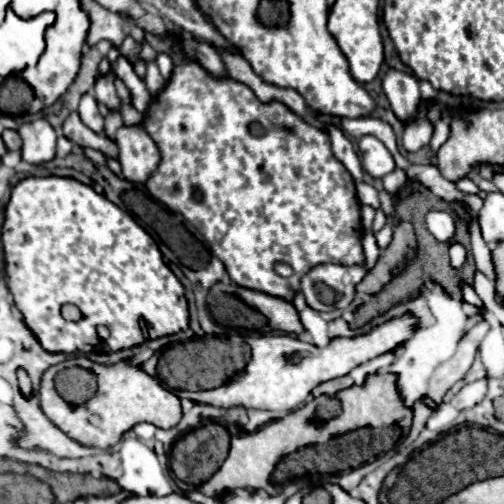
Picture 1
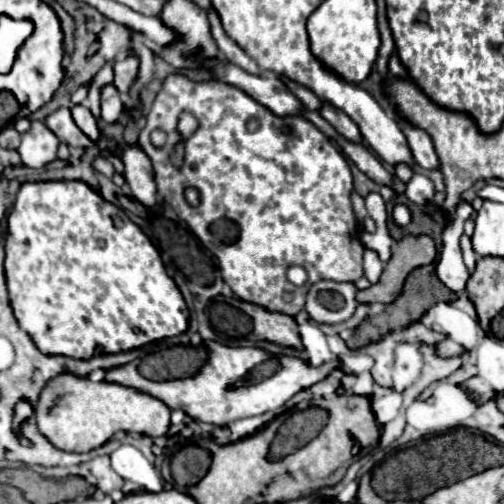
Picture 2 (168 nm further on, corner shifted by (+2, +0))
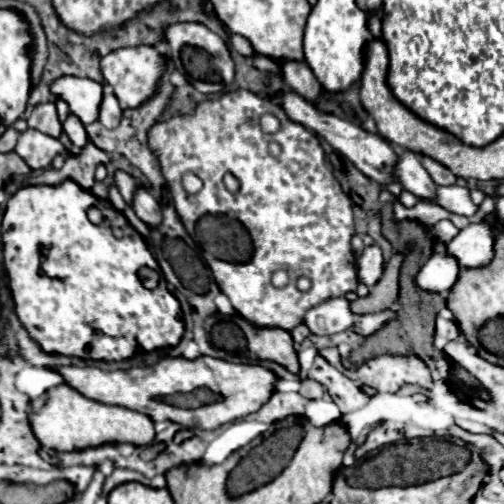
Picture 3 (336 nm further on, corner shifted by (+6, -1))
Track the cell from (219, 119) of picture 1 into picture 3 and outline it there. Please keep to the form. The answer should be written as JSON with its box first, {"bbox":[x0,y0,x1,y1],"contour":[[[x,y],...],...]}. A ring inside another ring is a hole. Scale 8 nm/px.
{"bbox":[148,90,358,332],"contour":[[[234,90],[218,100],[204,100],[196,106],[194,112],[186,116],[174,116],[166,122],[158,122],[150,130],[148,138],[150,148],[158,156],[158,162],[162,166],[162,174],[170,186],[174,206],[178,216],[182,218],[184,226],[188,230],[196,228],[196,222],[206,214],[226,214],[240,224],[246,226],[252,242],[254,242],[254,256],[248,264],[230,264],[217,258],[204,257],[206,264],[212,271],[212,276],[220,290],[228,296],[234,310],[248,322],[252,322],[258,328],[282,328],[286,332],[292,332],[294,326],[304,322],[304,314],[330,300],[346,296],[348,292],[354,292],[358,286],[358,274],[356,274],[356,258],[350,246],[352,234],[354,234],[354,222],[352,222],[352,200],[342,192],[338,180],[332,174],[330,164],[324,158],[324,150],[316,138],[314,132],[308,128],[302,128],[302,124],[292,122],[286,112],[274,104],[268,98],[260,98],[258,94],[250,90]],[[266,112],[272,112],[280,118],[282,128],[276,134],[264,134],[260,130],[258,118]],[[276,142],[280,144],[280,154],[272,156],[268,152],[268,146]],[[184,172],[194,172],[202,180],[202,190],[196,194],[188,194],[182,188],[182,176]],[[230,172],[240,180],[240,190],[236,194],[228,192],[222,184],[222,176]],[[276,270],[286,270],[290,276],[288,286],[282,290],[274,288],[270,284],[270,276]],[[300,276],[306,276],[312,280],[310,292],[300,292],[296,288],[296,280]]]}

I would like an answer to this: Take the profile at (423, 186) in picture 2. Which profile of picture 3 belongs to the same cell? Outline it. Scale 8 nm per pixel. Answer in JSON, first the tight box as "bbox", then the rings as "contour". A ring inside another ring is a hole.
{"bbox":[436,186,478,216],"contour":[[[440,186],[436,202],[448,212],[460,216],[472,216],[478,210],[478,206],[470,198],[470,190],[464,186]]]}

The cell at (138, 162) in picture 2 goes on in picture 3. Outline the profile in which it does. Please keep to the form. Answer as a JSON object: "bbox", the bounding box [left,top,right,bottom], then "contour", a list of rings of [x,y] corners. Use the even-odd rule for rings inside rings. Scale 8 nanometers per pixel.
{"bbox":[134,188,162,228],"contour":[[[138,188],[138,192],[134,194],[134,212],[150,228],[158,228],[162,224],[160,204],[154,200],[154,196],[146,188]]]}

